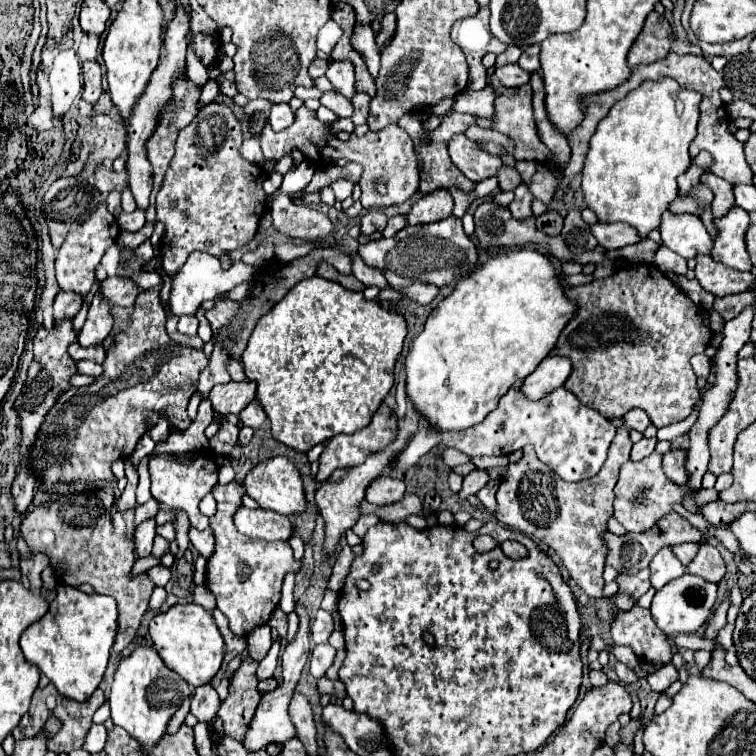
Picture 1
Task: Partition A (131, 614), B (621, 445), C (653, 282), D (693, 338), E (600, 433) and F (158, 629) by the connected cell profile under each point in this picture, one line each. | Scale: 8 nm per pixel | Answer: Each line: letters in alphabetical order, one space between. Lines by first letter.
A
B
C D
E
F

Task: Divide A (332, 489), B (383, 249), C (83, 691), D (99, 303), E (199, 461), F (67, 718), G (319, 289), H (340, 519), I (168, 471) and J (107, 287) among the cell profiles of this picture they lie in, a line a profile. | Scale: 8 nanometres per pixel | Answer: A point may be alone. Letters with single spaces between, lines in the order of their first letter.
A H
B
C
D
E I
F
G
J

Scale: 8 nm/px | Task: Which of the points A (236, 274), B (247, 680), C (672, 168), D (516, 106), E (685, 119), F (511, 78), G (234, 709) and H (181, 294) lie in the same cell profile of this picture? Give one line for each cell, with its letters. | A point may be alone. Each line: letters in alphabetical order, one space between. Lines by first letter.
A H
B G
C E
D
F

